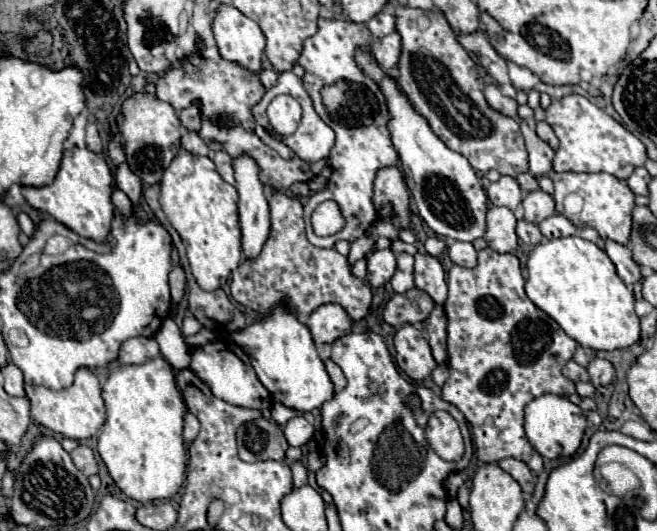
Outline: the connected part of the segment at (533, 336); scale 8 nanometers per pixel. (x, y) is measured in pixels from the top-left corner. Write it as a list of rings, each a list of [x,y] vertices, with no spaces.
[[[485,248],[479,252],[479,264],[475,268],[453,266],[447,282],[447,366],[451,376],[443,384],[441,396],[463,412],[479,462],[499,462],[507,456],[529,462],[533,446],[525,436],[523,410],[527,402],[547,392],[559,396],[575,394],[575,384],[561,374],[561,368],[571,360],[577,342],[527,298],[515,254],[499,254]]]

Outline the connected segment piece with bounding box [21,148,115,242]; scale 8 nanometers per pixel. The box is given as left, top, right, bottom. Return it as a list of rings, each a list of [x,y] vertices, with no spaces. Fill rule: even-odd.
[[[69,148],[63,152],[59,172],[51,184],[41,188],[21,186],[21,194],[33,208],[47,212],[51,218],[65,224],[73,232],[103,242],[111,224],[111,212],[115,212],[115,206],[111,202],[111,186],[113,176],[107,162],[101,156],[87,148]]]

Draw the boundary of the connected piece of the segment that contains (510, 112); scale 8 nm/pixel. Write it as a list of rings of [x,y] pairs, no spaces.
[[[487,86],[485,88],[485,98],[487,98],[487,102],[489,102],[489,106],[493,108],[493,110],[497,110],[497,112],[503,112],[505,116],[511,116],[511,118],[517,118],[517,102],[513,100],[513,98],[509,98],[509,96],[503,96],[501,94],[501,90],[499,90],[499,86]]]

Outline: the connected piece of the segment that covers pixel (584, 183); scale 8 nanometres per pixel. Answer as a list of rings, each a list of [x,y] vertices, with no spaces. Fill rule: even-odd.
[[[549,172],[549,178],[555,182],[555,202],[557,212],[567,216],[575,226],[591,226],[599,232],[603,240],[615,240],[619,244],[629,244],[631,236],[631,210],[635,206],[635,194],[627,186],[625,180],[619,180],[611,174],[599,172],[599,174],[575,174],[575,172]],[[569,196],[581,198],[581,210],[575,214],[569,214],[565,208],[565,200]]]

